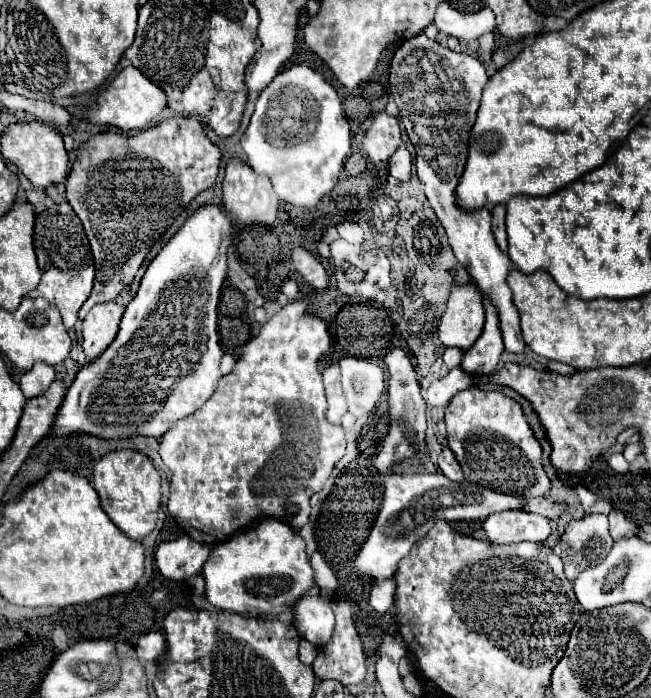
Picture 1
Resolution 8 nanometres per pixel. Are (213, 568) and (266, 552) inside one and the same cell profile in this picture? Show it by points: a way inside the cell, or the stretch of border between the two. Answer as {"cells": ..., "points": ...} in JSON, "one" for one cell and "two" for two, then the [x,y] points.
{"cells":"one","points":[[241,570]]}

